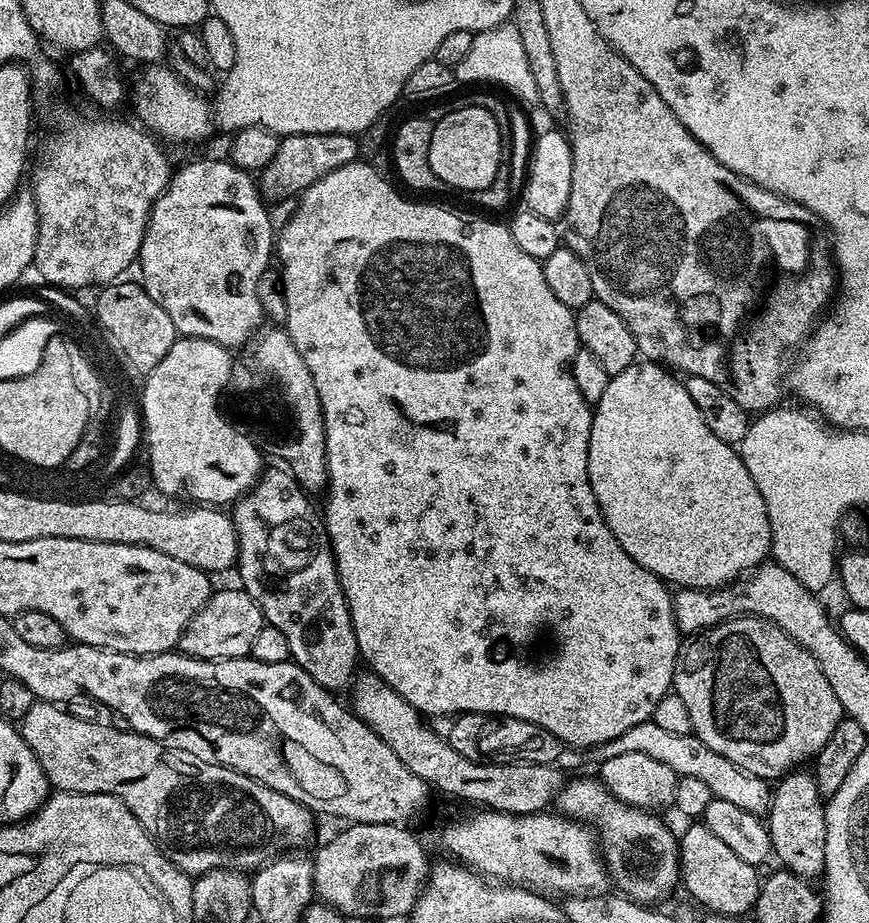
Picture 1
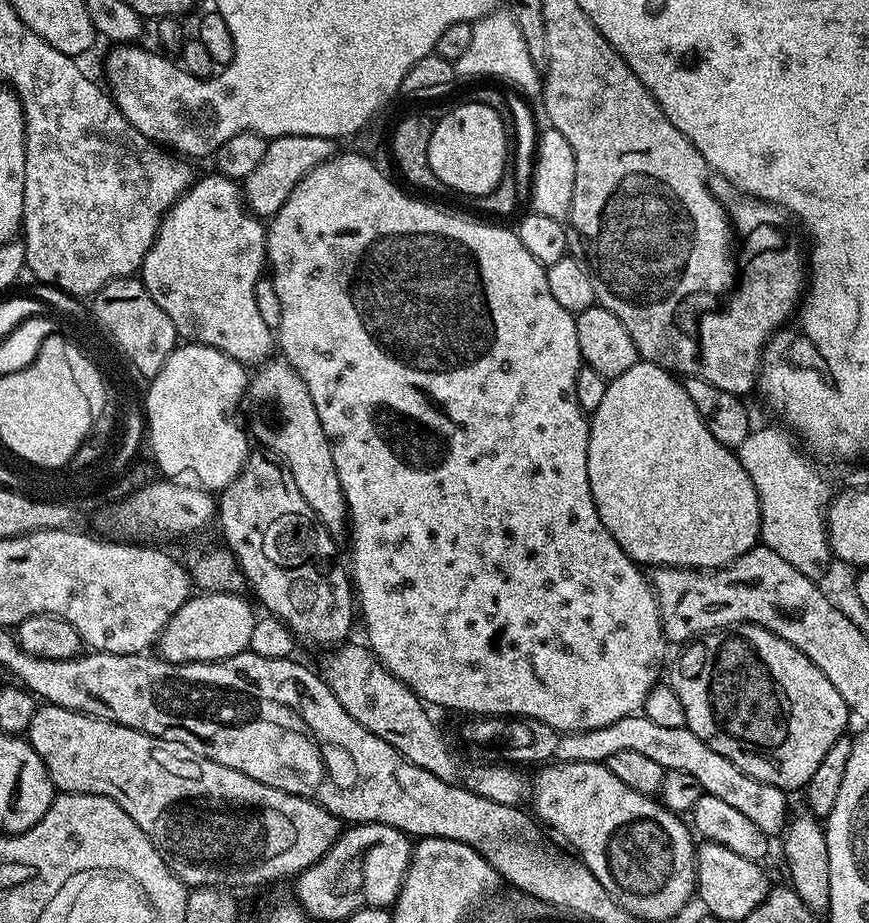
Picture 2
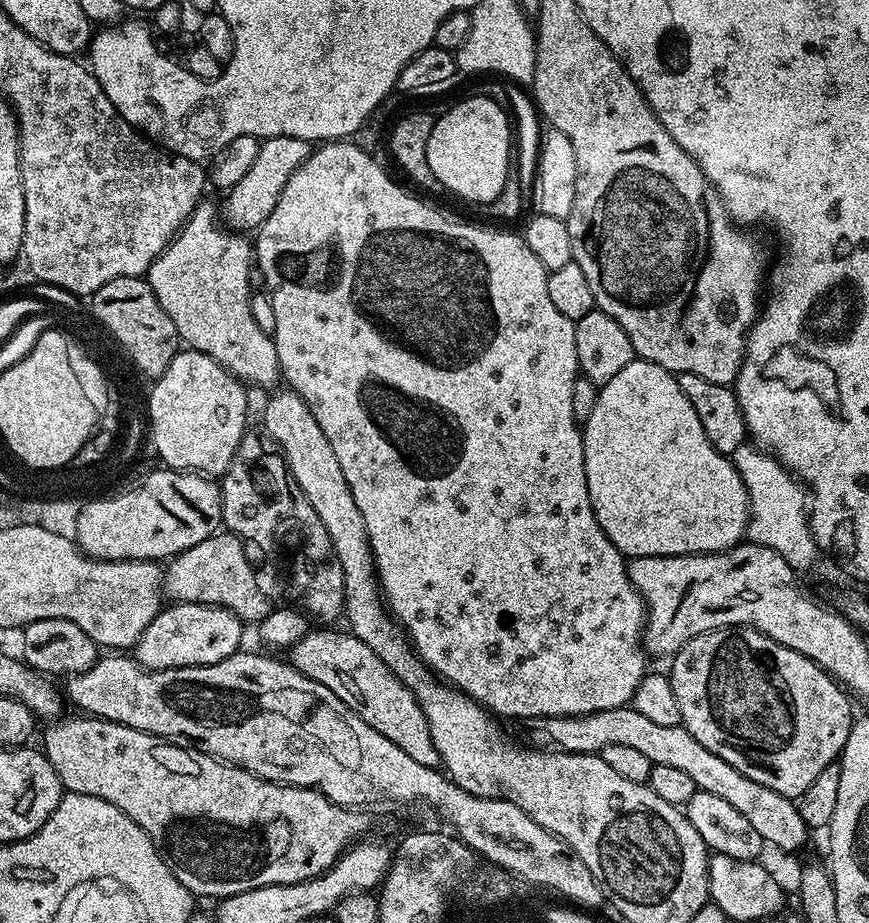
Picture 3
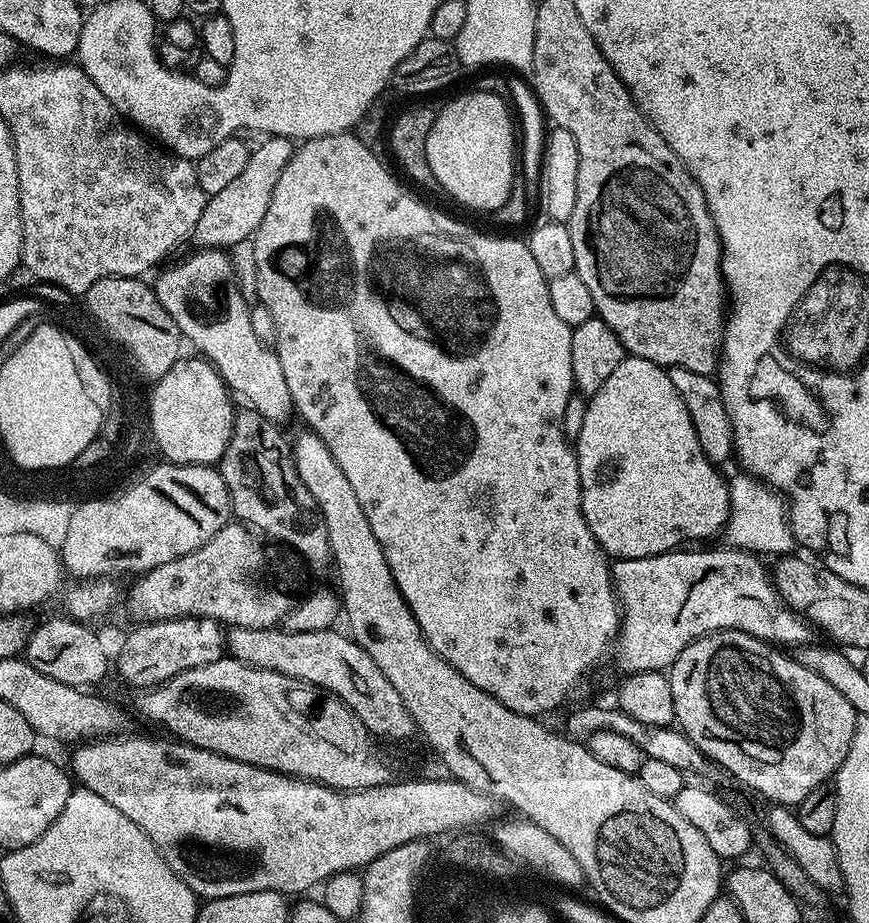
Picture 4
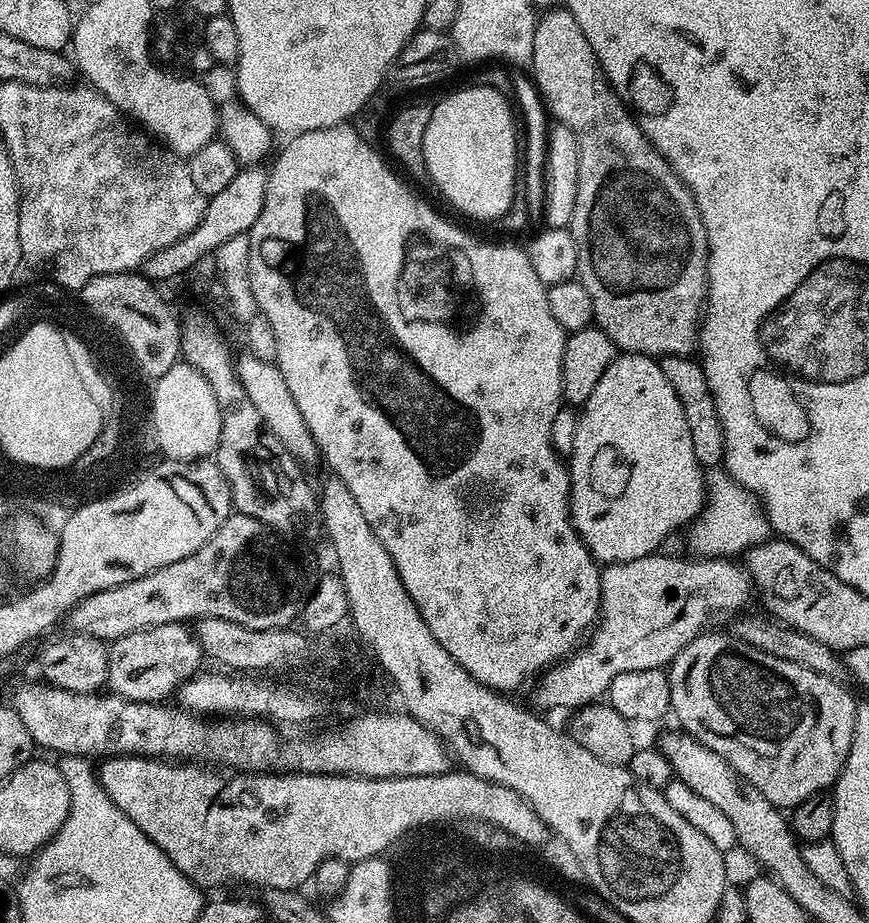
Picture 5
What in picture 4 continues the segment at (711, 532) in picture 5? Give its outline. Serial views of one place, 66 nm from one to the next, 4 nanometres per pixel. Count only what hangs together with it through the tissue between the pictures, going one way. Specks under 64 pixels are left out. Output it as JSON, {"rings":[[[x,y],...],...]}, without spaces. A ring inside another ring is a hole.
{"rings":[[[735,459],[722,465],[722,475],[728,482],[730,498],[728,523],[724,525],[723,539],[728,539],[725,541],[731,547],[740,548],[743,552],[763,554],[765,557],[779,558],[791,553],[797,543],[792,536],[792,527],[788,525],[785,497],[763,480],[745,472]]]}

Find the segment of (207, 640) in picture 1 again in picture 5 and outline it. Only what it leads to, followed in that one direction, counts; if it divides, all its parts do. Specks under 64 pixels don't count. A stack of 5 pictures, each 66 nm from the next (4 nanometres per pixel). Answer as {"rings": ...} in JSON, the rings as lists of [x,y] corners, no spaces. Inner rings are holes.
{"rings":[[[187,623],[153,624],[137,632],[126,634],[111,641],[108,650],[107,687],[115,695],[133,700],[155,704],[167,701],[168,695],[201,671],[206,657],[196,640],[195,631]]]}

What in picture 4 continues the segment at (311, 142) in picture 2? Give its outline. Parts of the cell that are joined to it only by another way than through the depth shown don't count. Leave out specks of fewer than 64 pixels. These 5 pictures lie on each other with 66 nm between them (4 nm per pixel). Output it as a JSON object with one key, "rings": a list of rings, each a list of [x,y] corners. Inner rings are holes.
{"rings":[[[270,136],[261,139],[261,144],[251,149],[248,154],[246,167],[242,169],[242,174],[237,174],[218,194],[207,197],[204,201],[202,218],[194,226],[190,240],[196,243],[197,249],[215,248],[217,250],[232,250],[235,244],[251,241],[255,236],[258,226],[262,226],[262,218],[266,218],[266,209],[270,206],[270,197],[274,195],[274,186],[278,186],[278,177],[282,175],[282,170],[286,170],[286,162],[290,162],[294,151],[293,141],[287,140],[284,136]]]}

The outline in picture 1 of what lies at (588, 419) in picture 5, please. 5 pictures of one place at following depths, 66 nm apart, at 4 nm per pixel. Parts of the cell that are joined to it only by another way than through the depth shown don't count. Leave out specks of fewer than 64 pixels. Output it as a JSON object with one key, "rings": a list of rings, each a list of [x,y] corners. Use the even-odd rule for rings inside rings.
{"rings":[[[651,362],[632,364],[617,376],[613,376],[606,386],[606,391],[594,405],[592,413],[592,429],[588,443],[588,473],[594,498],[602,510],[606,526],[610,526],[614,538],[618,538],[618,546],[622,546],[622,550],[626,550],[626,554],[630,554],[630,558],[634,558],[638,566],[650,570],[655,576],[677,589],[722,588],[725,584],[731,584],[732,581],[751,573],[769,559],[772,551],[770,518],[766,514],[766,502],[762,502],[762,494],[758,494],[754,478],[750,478],[750,470],[746,470],[739,451],[733,445],[722,442],[722,438],[717,438],[710,431],[710,426],[706,426],[706,418],[702,418],[698,406],[694,406],[694,401],[690,399],[690,394],[686,394],[683,383],[669,369],[659,364]]]}

